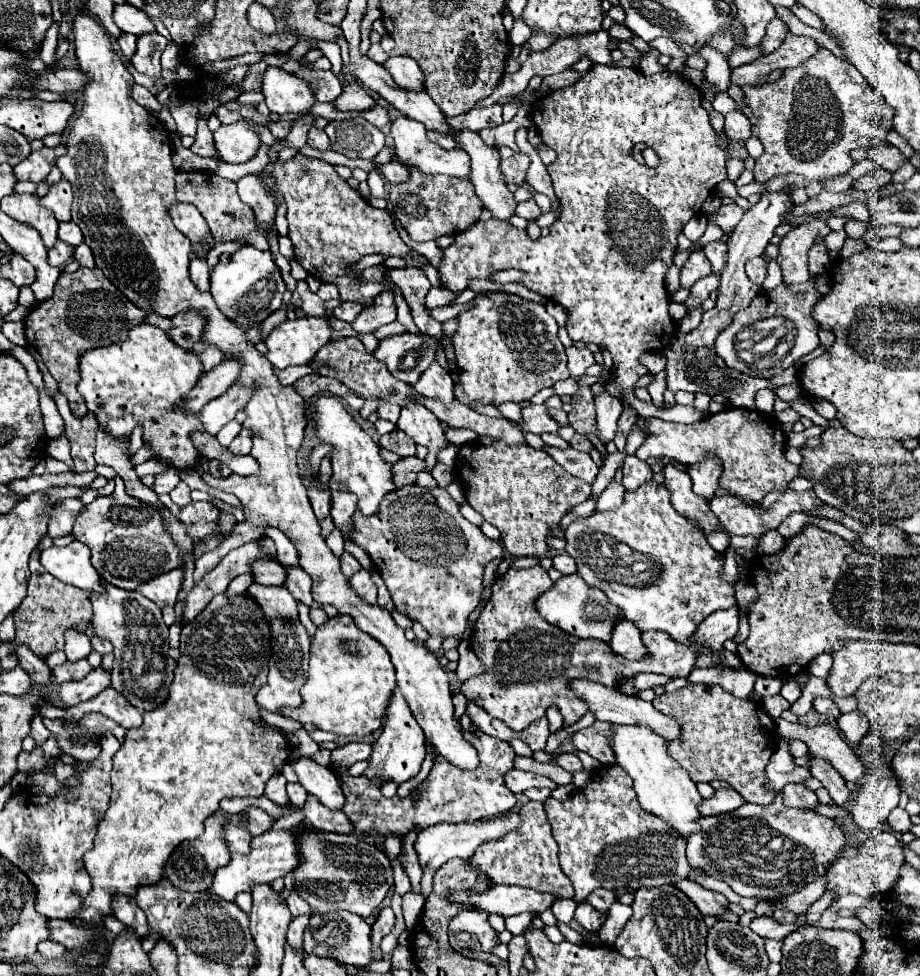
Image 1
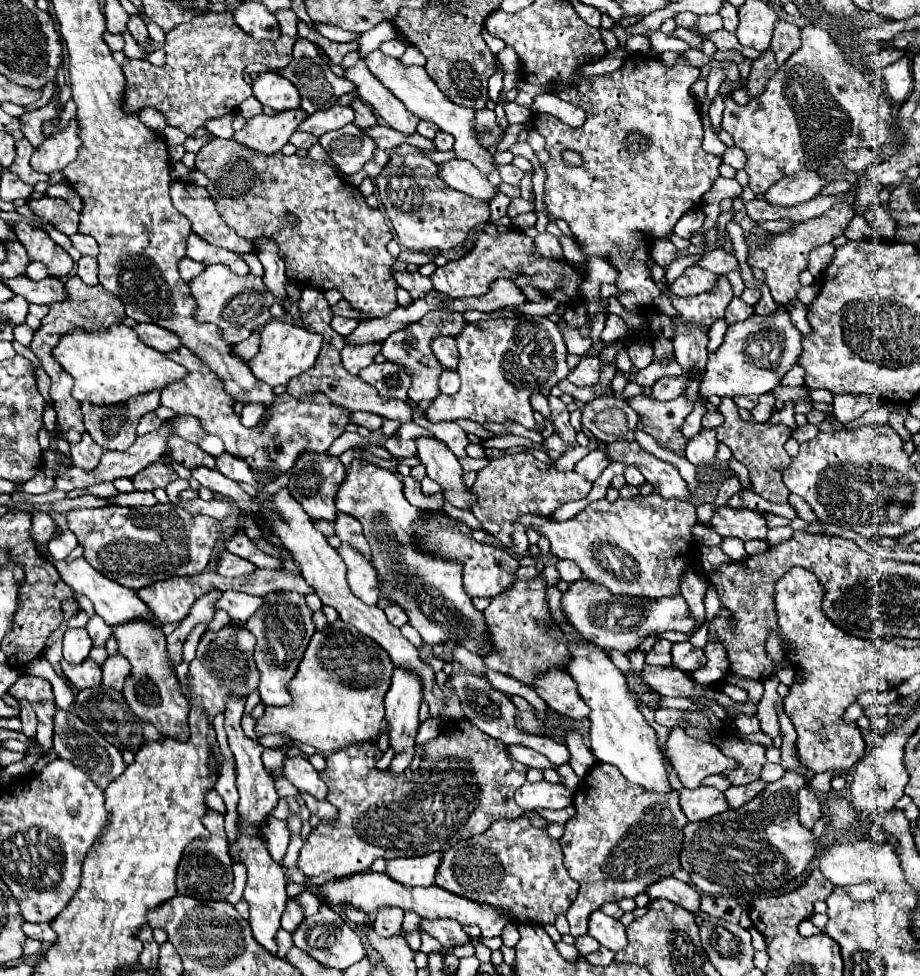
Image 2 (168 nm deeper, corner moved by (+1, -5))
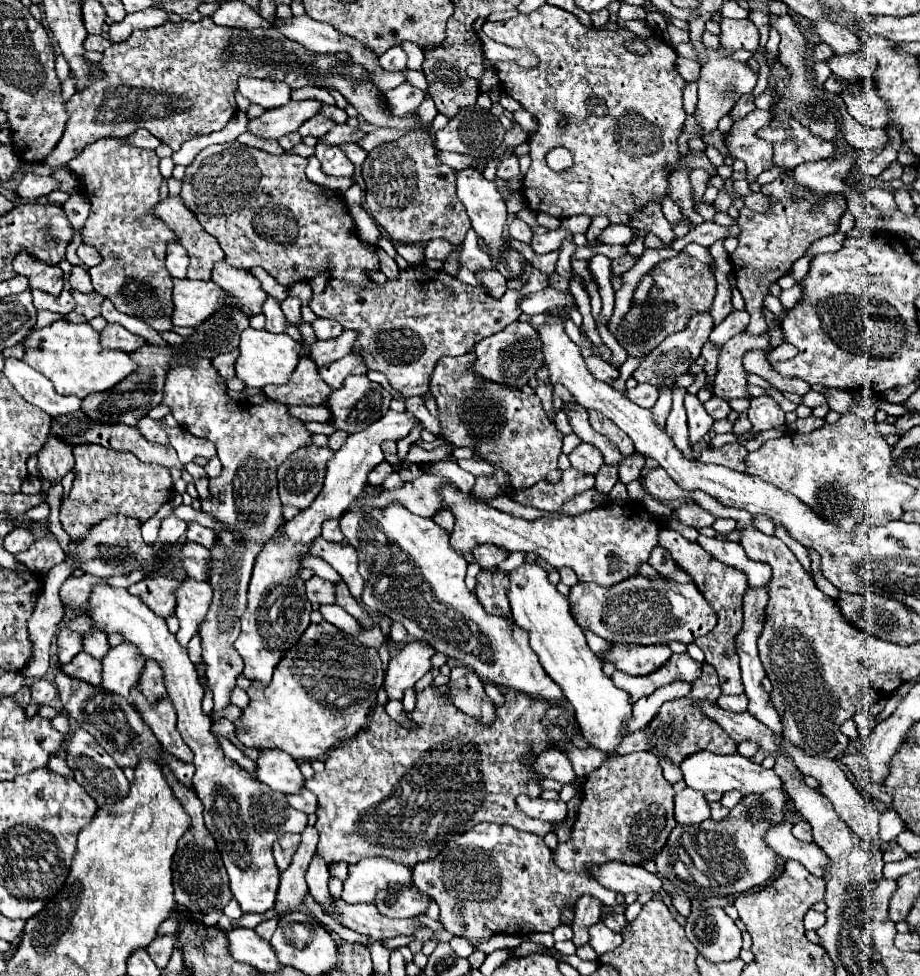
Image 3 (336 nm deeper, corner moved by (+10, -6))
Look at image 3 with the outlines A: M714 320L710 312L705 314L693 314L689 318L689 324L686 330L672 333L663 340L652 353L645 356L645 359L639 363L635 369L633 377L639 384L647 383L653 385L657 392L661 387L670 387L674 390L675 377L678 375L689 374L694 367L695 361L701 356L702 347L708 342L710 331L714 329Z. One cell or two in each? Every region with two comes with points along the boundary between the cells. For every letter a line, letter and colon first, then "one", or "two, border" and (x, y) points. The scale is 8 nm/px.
A: one

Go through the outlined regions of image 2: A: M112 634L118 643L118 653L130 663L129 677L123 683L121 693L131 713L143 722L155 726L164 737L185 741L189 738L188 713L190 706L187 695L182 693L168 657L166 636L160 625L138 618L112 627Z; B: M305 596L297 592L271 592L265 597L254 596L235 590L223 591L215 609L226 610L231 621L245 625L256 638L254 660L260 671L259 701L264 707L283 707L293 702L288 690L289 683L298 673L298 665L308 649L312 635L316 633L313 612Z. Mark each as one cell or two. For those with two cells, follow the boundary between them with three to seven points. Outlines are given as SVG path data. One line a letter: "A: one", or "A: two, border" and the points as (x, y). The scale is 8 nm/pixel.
A: one
B: two, border (265, 597), (264, 603), (245, 624)

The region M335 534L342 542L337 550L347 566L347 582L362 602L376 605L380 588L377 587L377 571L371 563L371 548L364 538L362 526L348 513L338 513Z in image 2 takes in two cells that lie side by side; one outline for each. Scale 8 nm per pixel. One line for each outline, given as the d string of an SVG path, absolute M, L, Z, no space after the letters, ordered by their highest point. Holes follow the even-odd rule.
M338 513L335 522L335 534L342 543L345 543L354 550L362 554L362 557L371 559L371 548L364 538L362 526L359 525L358 520L354 517L350 517L348 513Z
M345 543L337 552L347 566L347 582L352 592L362 602L376 605L380 588L377 587L377 571L371 561Z

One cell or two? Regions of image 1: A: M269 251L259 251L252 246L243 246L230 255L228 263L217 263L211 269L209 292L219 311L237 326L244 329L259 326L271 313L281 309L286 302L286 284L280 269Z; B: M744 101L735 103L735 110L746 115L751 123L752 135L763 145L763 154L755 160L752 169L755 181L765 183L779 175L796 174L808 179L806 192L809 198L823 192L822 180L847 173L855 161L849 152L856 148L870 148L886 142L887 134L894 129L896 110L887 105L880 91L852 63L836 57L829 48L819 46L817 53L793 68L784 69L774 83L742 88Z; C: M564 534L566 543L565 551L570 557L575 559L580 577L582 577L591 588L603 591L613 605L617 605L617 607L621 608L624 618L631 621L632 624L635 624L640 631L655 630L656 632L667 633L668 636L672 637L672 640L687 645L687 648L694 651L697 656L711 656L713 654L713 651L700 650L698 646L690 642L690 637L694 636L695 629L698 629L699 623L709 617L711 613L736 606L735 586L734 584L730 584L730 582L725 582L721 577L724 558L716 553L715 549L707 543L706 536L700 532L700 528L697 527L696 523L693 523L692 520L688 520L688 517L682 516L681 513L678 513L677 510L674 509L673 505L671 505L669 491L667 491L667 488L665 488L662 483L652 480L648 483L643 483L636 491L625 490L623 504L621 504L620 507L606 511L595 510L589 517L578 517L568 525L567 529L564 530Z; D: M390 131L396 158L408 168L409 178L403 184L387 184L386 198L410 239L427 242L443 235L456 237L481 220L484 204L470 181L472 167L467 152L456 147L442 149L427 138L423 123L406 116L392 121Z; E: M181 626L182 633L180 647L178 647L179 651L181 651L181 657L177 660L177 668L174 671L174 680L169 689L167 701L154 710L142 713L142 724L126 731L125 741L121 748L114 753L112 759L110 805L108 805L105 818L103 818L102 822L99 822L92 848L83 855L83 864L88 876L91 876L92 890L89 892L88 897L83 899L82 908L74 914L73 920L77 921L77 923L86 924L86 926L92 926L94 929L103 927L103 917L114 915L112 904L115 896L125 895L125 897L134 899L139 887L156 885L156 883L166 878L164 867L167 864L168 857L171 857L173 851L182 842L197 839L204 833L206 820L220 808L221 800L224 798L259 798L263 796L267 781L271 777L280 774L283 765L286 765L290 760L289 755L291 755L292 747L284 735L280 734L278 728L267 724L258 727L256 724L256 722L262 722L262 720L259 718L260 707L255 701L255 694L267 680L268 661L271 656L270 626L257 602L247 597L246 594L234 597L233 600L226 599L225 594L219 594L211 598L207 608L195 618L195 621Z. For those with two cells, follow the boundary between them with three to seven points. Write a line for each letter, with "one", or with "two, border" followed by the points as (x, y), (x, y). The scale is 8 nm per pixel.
A: one
B: one
C: one
D: two, border (408, 168), (415, 167), (425, 173), (449, 174), (469, 180)
E: one

